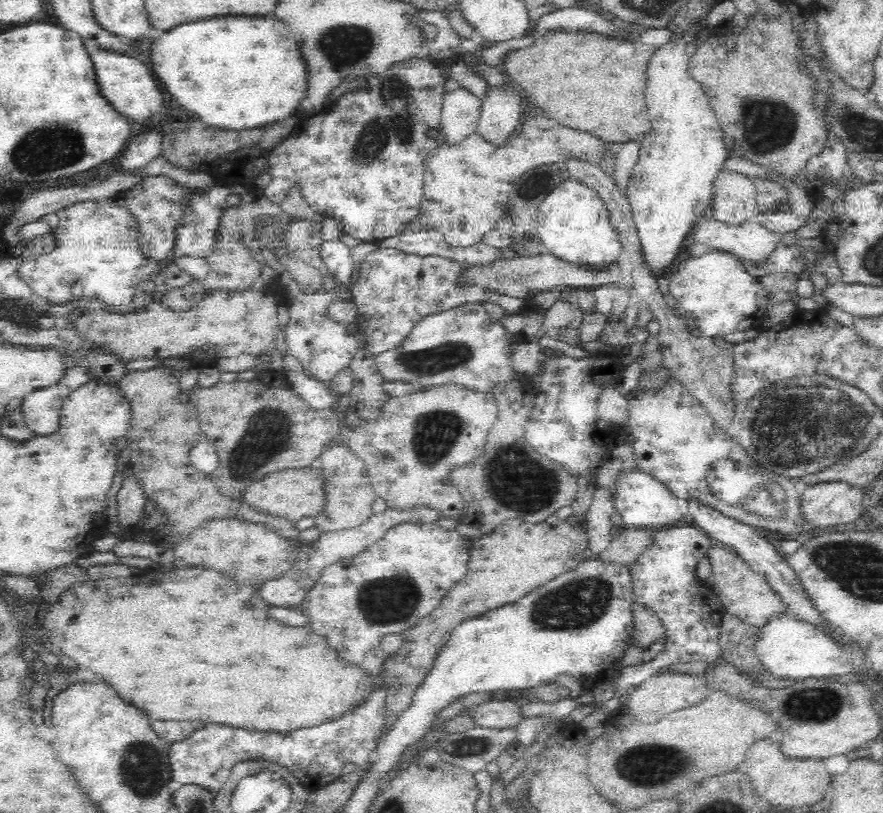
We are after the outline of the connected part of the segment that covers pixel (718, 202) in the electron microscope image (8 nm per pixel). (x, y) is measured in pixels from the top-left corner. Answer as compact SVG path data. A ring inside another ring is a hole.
M722 168L713 184L709 210L714 218L731 225L757 217L755 180Z

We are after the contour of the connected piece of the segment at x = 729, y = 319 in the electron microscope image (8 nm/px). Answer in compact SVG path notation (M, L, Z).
M709 250L677 266L666 275L668 291L676 299L676 308L687 318L694 319L703 337L723 339L725 335L737 332L736 326L728 326L746 320L758 310L758 306L762 308L769 304L758 276L747 273L740 259L731 253Z

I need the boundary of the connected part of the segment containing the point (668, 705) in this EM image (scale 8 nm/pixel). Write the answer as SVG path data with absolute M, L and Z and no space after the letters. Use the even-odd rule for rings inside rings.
M658 672L632 689L626 705L629 708L629 717L644 722L644 724L652 724L652 722L660 720L662 716L670 714L674 710L702 704L702 700L710 692L710 688L708 688L702 675Z

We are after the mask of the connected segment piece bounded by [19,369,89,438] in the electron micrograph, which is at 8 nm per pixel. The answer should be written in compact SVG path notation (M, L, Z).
M72 369L56 385L33 391L19 406L26 428L36 437L50 437L60 430L63 403L76 390L85 386L89 378L83 369Z

